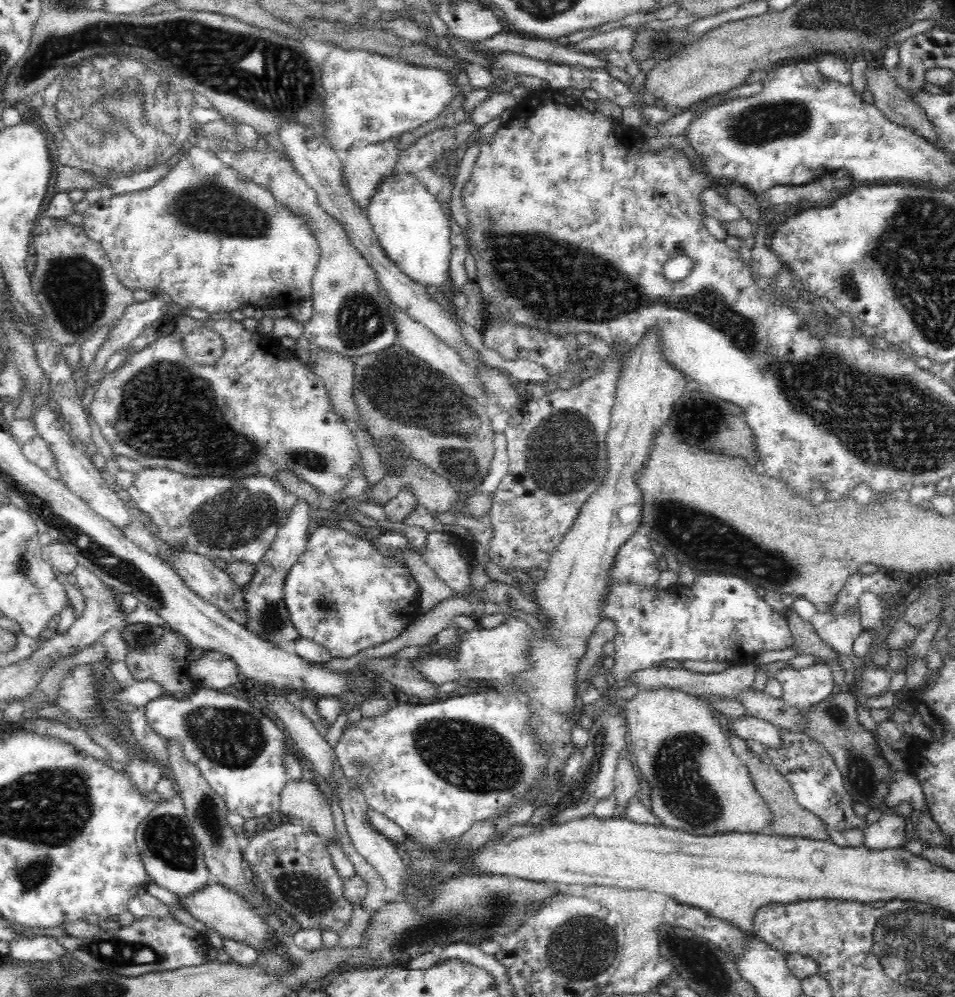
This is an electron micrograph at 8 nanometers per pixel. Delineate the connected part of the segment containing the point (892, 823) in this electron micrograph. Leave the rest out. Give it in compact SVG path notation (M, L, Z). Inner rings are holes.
M887 813L871 818L864 831L863 845L873 851L892 850L904 842L904 817Z

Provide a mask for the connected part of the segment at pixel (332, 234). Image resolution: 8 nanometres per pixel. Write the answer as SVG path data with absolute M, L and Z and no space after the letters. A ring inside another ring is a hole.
M248 150L242 156L234 156L234 166L244 179L255 182L257 185L268 189L273 197L286 209L292 210L313 232L321 248L320 262L316 272L312 277L312 302L313 312L311 318L303 324L302 338L306 338L313 346L320 350L335 351L336 354L343 355L349 359L356 359L367 354L374 354L380 350L392 346L396 340L398 331L394 325L394 307L390 306L390 299L386 292L382 290L379 279L376 278L375 271L371 269L370 263L356 250L355 245L347 237L343 225L338 219L332 218L327 211L319 205L318 195L311 186L294 171L295 166L290 161L280 158L274 152L252 152Z

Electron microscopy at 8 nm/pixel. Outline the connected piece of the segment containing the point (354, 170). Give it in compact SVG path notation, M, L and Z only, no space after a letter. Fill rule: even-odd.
M393 140L352 146L341 154L345 185L354 201L366 211L368 202L388 176L399 168L399 153Z

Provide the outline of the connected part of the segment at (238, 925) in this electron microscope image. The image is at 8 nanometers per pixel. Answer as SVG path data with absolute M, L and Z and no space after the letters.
M206 885L202 890L196 891L193 895L182 897L181 903L196 920L201 920L208 928L220 934L223 939L230 939L242 945L248 945L258 954L262 951L278 953L282 957L282 964L284 962L287 964L293 962L293 956L288 951L288 945L281 942L281 940L275 940L278 937L277 925L273 921L268 921L263 916L262 910L255 908L242 895L231 891L224 885Z

